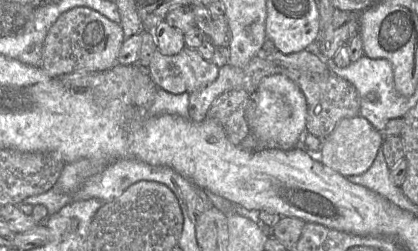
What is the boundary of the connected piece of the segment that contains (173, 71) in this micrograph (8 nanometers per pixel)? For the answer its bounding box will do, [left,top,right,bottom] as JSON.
[147,47,219,93]

